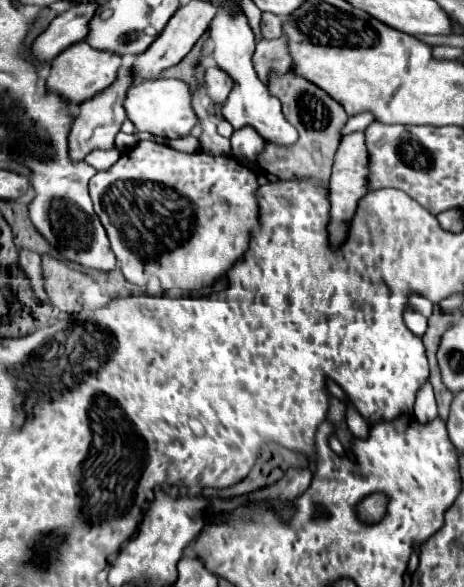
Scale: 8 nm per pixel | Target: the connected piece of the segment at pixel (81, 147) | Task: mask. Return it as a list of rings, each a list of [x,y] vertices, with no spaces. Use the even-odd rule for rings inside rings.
[[[122,67],[118,71],[116,81],[110,87],[106,87],[104,91],[94,95],[92,99],[86,99],[84,103],[80,103],[80,111],[78,111],[76,119],[74,119],[74,125],[72,125],[72,131],[70,131],[70,137],[68,137],[70,157],[72,159],[84,159],[94,149],[110,149],[110,147],[114,147],[114,137],[116,137],[116,133],[120,131],[120,125],[126,119],[122,101],[126,97],[128,87],[134,81],[136,81],[136,75],[130,71],[130,67]]]

